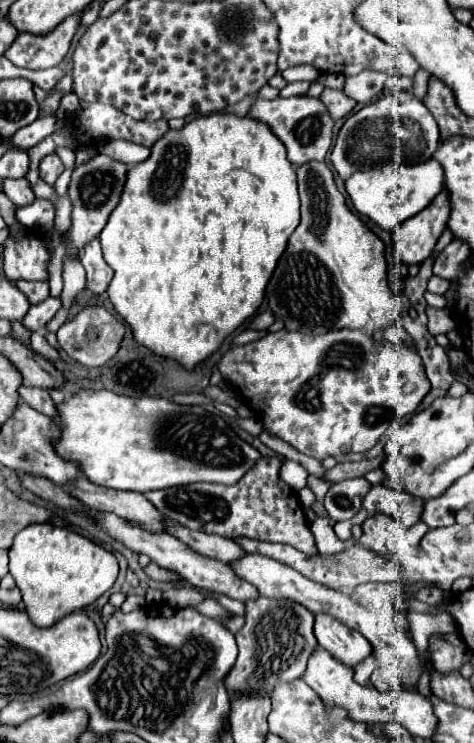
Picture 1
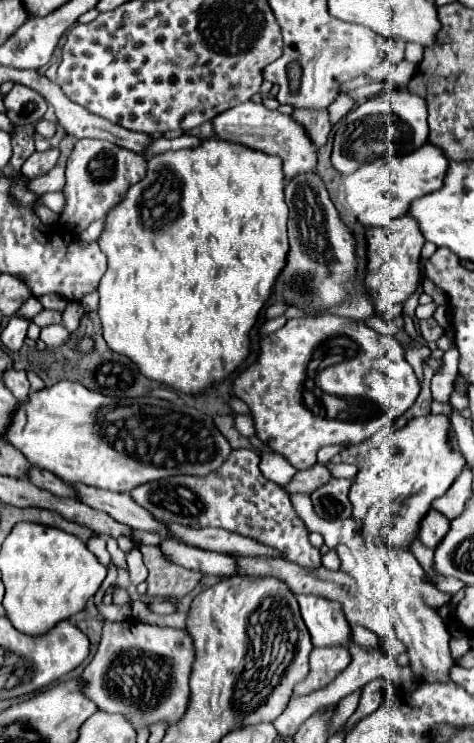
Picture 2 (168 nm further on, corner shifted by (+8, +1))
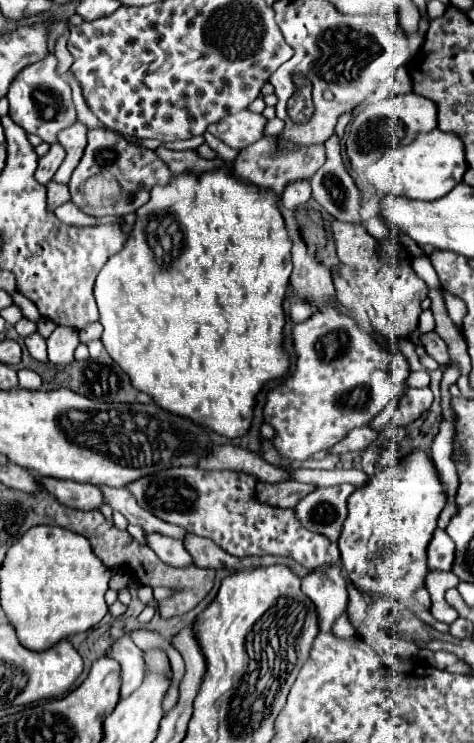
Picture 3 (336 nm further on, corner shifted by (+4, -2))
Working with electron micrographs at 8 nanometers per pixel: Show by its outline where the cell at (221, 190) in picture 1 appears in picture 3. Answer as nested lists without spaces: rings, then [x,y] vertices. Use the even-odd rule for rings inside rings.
[[[226,168],[204,172],[200,176],[178,174],[172,178],[168,186],[152,188],[150,200],[136,212],[138,220],[134,224],[134,230],[130,232],[126,246],[106,262],[94,284],[94,298],[100,312],[100,324],[104,326],[102,344],[110,354],[110,358],[128,374],[132,386],[136,386],[138,392],[152,396],[154,404],[160,406],[162,410],[168,410],[170,414],[182,414],[182,418],[190,418],[192,422],[206,426],[226,438],[242,438],[250,430],[258,392],[264,388],[266,382],[278,380],[286,376],[290,370],[290,354],[282,346],[286,324],[282,304],[292,274],[292,260],[290,260],[292,242],[288,238],[288,230],[276,202],[278,196],[272,194],[272,190],[264,190],[254,184],[244,186],[242,182],[232,178]]]

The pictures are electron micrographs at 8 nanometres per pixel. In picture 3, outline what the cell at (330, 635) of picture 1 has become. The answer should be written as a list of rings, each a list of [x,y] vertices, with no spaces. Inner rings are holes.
[[[328,564],[312,570],[302,580],[302,592],[316,604],[320,630],[330,632],[334,620],[346,610],[348,590],[338,564]]]

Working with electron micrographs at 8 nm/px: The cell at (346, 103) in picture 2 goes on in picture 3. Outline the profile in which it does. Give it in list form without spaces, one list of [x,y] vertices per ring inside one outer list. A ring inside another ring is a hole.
[[[332,136],[326,144],[326,162],[310,180],[314,200],[340,222],[360,224],[362,196],[354,178],[348,174],[342,156],[338,136]]]

